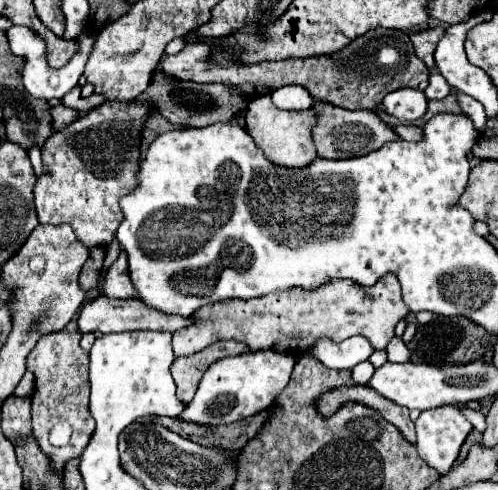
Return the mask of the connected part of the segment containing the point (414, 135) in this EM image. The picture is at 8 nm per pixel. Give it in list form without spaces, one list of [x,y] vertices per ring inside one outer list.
[[[398,125],[394,129],[394,133],[406,141],[420,141],[424,137],[424,133],[420,133],[420,131],[422,131],[420,127],[412,127],[412,125]]]

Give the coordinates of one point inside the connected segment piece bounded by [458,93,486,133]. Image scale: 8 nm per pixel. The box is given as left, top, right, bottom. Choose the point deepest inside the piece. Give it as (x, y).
(472, 108)

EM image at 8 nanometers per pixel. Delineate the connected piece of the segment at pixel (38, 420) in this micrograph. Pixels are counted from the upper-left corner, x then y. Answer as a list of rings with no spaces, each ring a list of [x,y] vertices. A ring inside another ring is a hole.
[[[80,309],[64,329],[40,337],[26,363],[28,371],[36,375],[36,393],[32,395],[34,437],[38,439],[40,449],[52,457],[56,471],[62,471],[64,463],[72,457],[78,457],[94,433],[94,421],[88,411],[88,353],[80,347],[82,333],[76,323],[78,315]],[[50,432],[54,432],[54,440],[61,442],[62,439],[65,444],[52,444]]]

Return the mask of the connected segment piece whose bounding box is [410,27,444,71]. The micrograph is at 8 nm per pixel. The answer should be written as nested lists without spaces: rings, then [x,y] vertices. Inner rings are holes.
[[[432,27],[432,29],[410,33],[410,41],[414,45],[414,53],[428,65],[430,71],[436,67],[434,65],[434,47],[440,41],[442,35],[444,35],[442,27]]]

